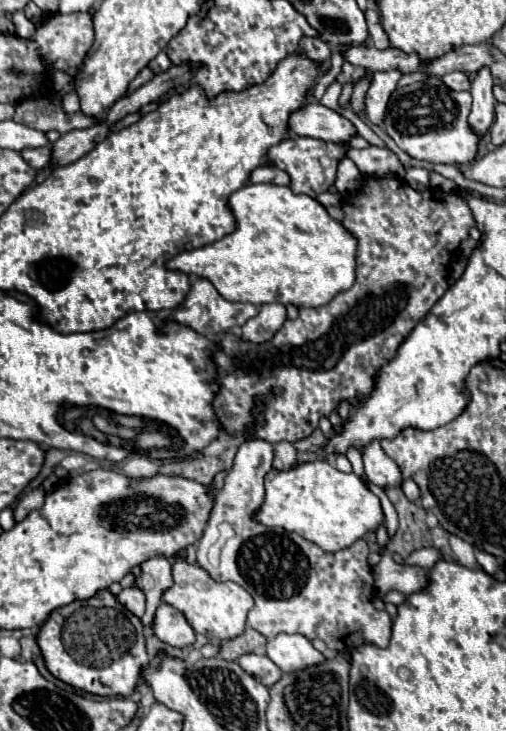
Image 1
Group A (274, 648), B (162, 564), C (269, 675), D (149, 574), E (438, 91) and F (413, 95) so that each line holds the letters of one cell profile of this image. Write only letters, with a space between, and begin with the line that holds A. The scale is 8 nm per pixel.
A
B D
C
E F

